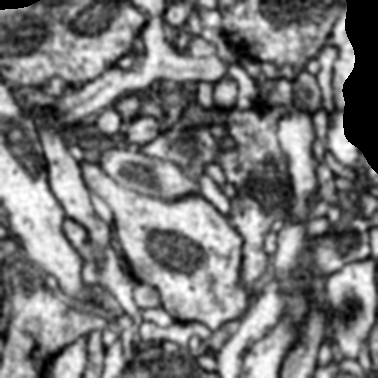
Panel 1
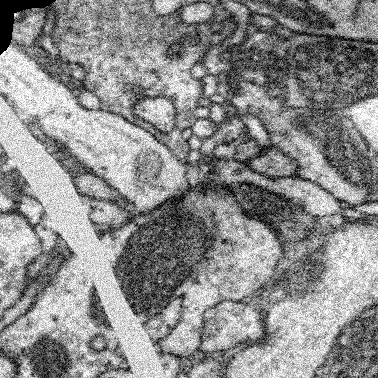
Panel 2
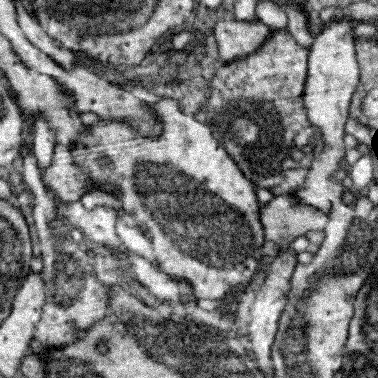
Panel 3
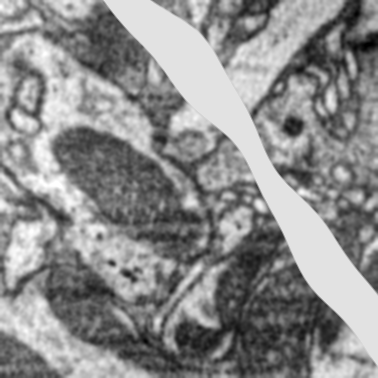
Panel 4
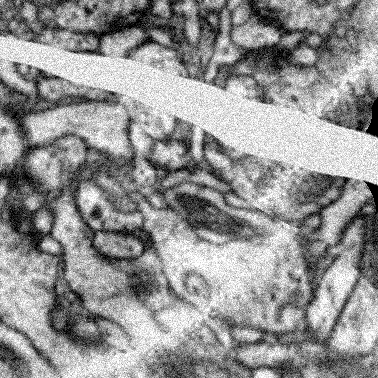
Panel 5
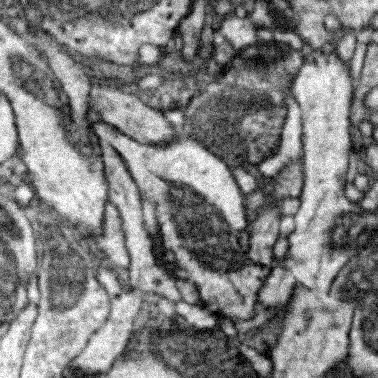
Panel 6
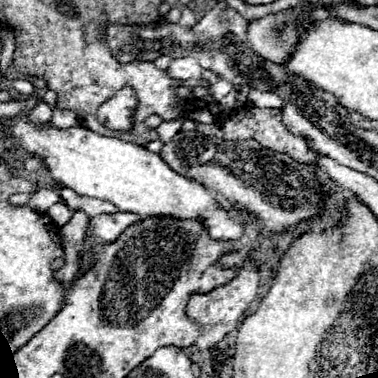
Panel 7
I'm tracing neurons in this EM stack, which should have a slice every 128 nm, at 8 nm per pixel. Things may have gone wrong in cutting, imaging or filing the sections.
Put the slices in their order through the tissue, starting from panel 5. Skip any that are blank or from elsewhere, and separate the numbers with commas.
5, 1, 6, 3, 4, 2, 7

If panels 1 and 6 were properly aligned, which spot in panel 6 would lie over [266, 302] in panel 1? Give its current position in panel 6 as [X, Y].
[306, 301]

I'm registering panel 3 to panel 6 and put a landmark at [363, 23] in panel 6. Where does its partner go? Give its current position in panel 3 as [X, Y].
[363, 26]

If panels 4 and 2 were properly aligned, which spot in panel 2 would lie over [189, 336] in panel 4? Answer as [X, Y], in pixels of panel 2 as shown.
[333, 165]

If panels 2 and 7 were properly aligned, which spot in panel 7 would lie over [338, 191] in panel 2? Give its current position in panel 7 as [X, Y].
[317, 148]

